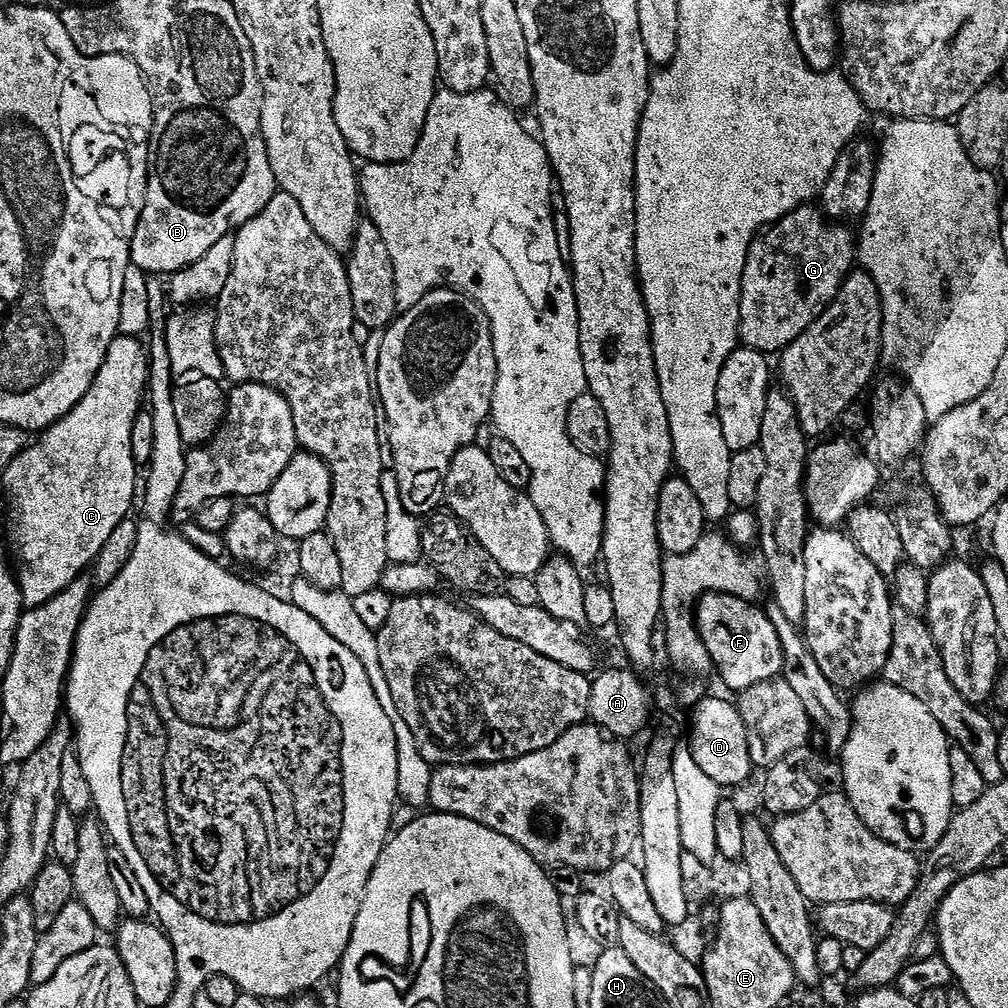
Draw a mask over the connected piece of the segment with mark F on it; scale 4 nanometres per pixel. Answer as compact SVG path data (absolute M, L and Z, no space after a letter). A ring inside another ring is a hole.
M709 592L708 595L700 597L694 605L694 623L712 659L711 667L714 672L716 668L721 682L733 694L744 692L750 686L758 686L758 682L777 679L783 670L783 650L779 636L768 618L767 611L759 612L756 606L755 603L721 592Z

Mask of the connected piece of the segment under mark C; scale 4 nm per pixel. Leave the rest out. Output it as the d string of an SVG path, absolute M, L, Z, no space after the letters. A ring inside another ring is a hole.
M117 335L112 341L112 345L108 347L106 358L102 362L102 366L98 370L98 374L94 378L94 382L90 386L90 390L86 390L86 394L80 402L72 410L66 413L62 419L56 424L50 425L39 433L40 436L29 443L28 448L24 452L18 454L16 458L11 460L9 464L3 468L2 476L4 476L4 504L8 507L8 544L11 559L14 561L14 575L20 594L24 599L25 609L40 608L46 602L50 602L50 598L54 598L62 590L69 588L75 580L81 577L84 567L86 569L93 563L102 546L109 541L110 534L120 522L130 516L132 511L132 499L138 496L138 480L136 484L136 472L138 466L134 462L134 454L130 450L130 430L134 430L134 418L142 411L142 405L146 400L146 389L148 387L148 354L143 343L140 344L132 336Z

